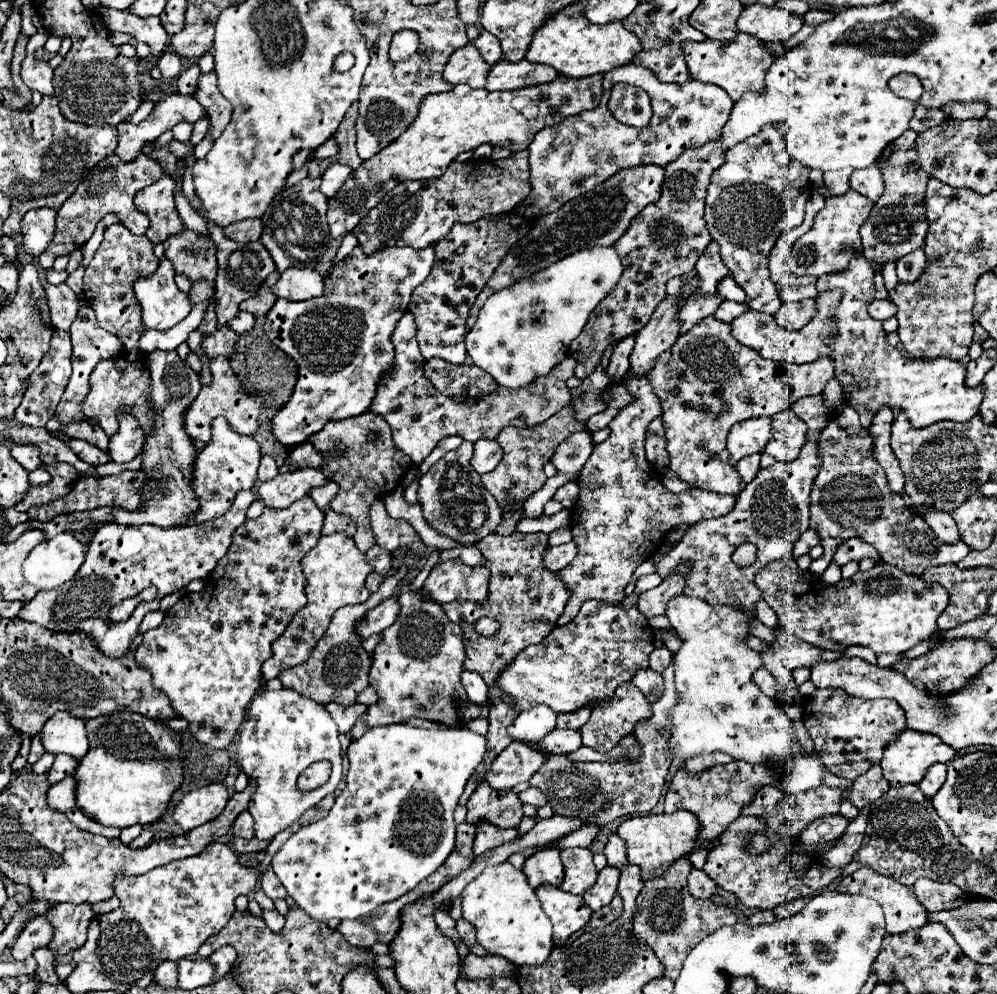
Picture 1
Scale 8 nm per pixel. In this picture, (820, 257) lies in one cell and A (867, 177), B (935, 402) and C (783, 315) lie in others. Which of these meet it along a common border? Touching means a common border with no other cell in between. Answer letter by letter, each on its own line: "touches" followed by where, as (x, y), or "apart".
A: touches (862, 194)
B: touches (844, 270)
C: apart

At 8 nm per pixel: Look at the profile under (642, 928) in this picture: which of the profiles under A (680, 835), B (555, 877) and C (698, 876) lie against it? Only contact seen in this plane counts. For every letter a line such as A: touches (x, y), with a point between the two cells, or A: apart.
A: touches (665, 869)
B: apart
C: touches (690, 892)

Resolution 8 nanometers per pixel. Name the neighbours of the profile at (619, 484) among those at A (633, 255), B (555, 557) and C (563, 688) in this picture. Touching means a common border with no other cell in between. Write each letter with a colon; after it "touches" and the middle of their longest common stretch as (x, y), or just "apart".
A: touches (650, 316)
B: touches (574, 556)
C: touches (588, 600)

